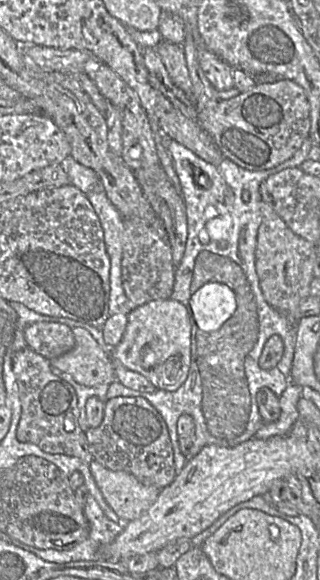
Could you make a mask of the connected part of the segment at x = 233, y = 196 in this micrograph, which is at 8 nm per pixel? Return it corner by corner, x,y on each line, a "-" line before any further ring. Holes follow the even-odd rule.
169,136
163,138
163,144
171,153
187,215
186,248
181,262
175,269
174,287
170,298
185,305
190,316
190,369
185,382
176,391
157,389
154,393
147,393
130,389
115,380
109,385
106,397
142,397
156,408
167,425
173,447
175,470
178,474
188,458
198,454
207,445
234,447
254,438
264,423
256,399
259,389
266,387
280,396
290,384
289,375
277,368
262,369
259,366
259,357
265,343
273,335
280,336
283,343
290,343
294,326
266,301
255,266
257,236
262,222
260,204
263,200
259,188
264,180
277,173
276,168
248,170
228,161
213,165
-
183,414
190,415
195,425
194,441
187,457
180,450
177,433
177,421

